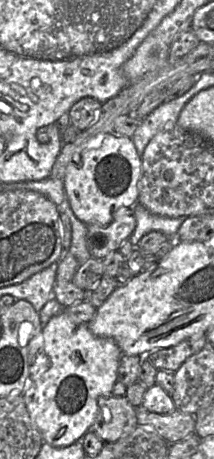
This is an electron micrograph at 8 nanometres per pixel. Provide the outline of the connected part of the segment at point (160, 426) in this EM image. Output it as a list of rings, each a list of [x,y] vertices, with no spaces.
[[[136,408],[138,426],[151,426],[168,443],[179,442],[195,434],[195,416],[178,410],[170,414],[157,414]]]

